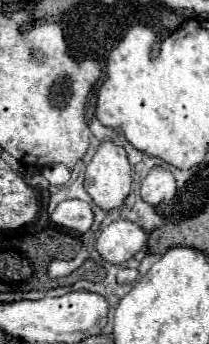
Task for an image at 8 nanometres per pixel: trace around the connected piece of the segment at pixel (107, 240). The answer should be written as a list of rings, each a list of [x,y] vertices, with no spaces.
[[[113,221],[97,239],[97,253],[103,261],[121,265],[139,253],[145,245],[145,231],[133,221]]]

